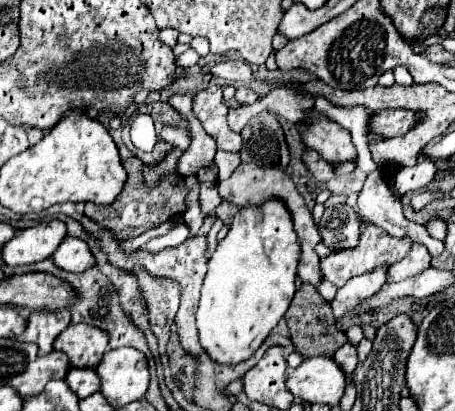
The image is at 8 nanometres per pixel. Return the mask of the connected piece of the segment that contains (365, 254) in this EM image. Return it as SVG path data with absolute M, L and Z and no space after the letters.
M368 225L368 229L360 235L360 241L358 241L356 249L338 249L332 255L322 259L322 275L324 275L324 279L332 281L336 287L342 287L348 279L352 279L356 275L370 273L380 265L390 267L390 265L398 263L400 259L404 259L404 255L408 255L410 247L412 247L412 241L408 241L408 237L396 239L396 237L384 233L384 229L380 229L380 227Z

